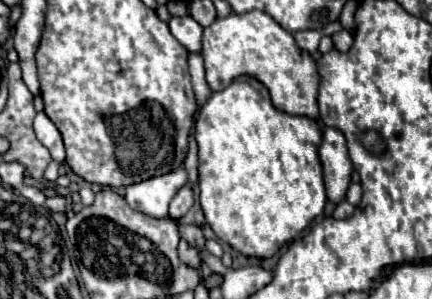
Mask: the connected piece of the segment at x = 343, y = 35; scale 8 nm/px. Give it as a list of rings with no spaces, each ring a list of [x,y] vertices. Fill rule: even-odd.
[[[340,30],[332,34],[332,40],[334,40],[334,48],[340,52],[346,52],[352,46],[352,34],[348,30]]]

